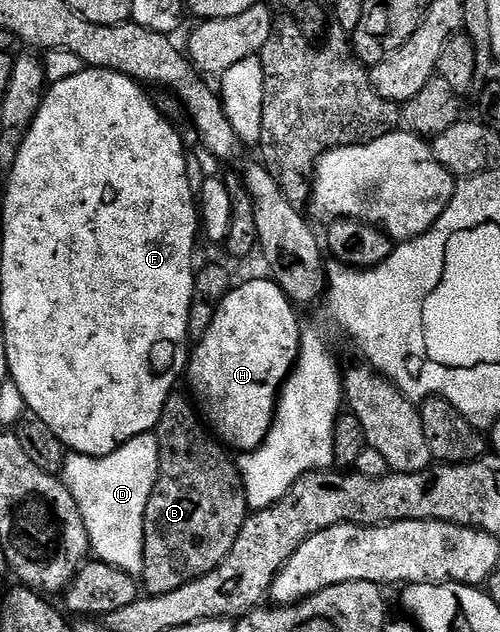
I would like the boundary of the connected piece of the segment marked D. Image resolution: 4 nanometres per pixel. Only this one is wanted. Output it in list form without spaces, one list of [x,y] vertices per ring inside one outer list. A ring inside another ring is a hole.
[[[152,433],[126,441],[126,445],[122,445],[114,453],[103,455],[101,459],[72,453],[64,460],[62,478],[84,517],[88,541],[95,558],[101,563],[109,563],[111,567],[122,569],[133,577],[143,576],[144,573],[144,514],[159,468],[158,441]]]

